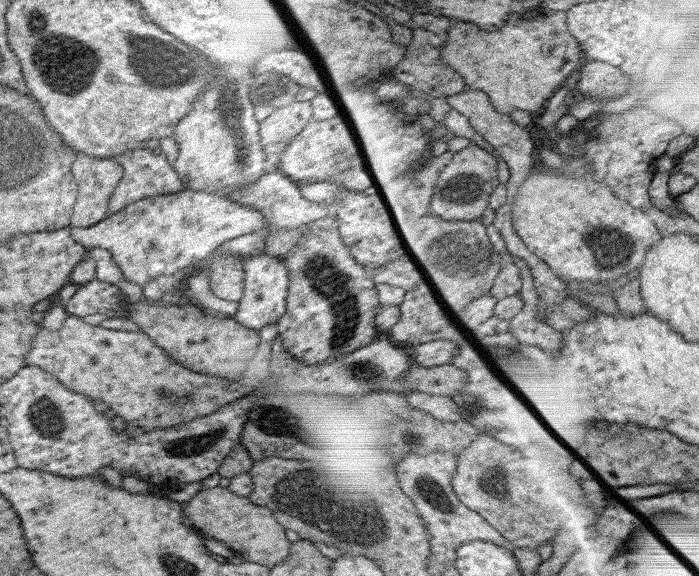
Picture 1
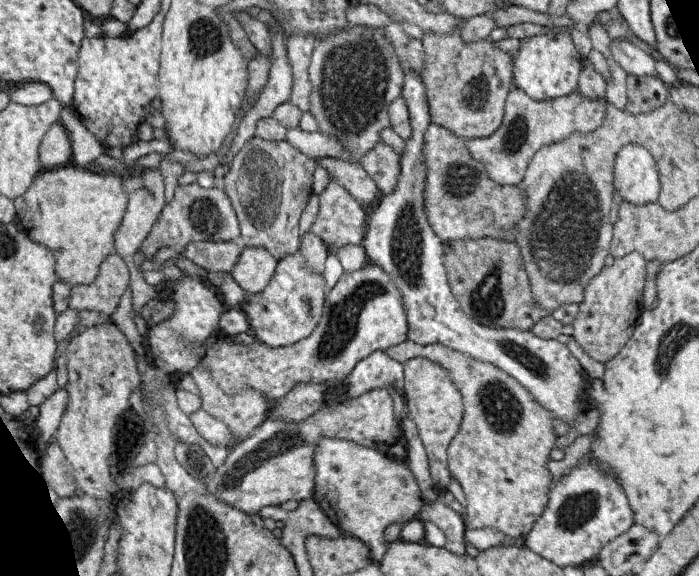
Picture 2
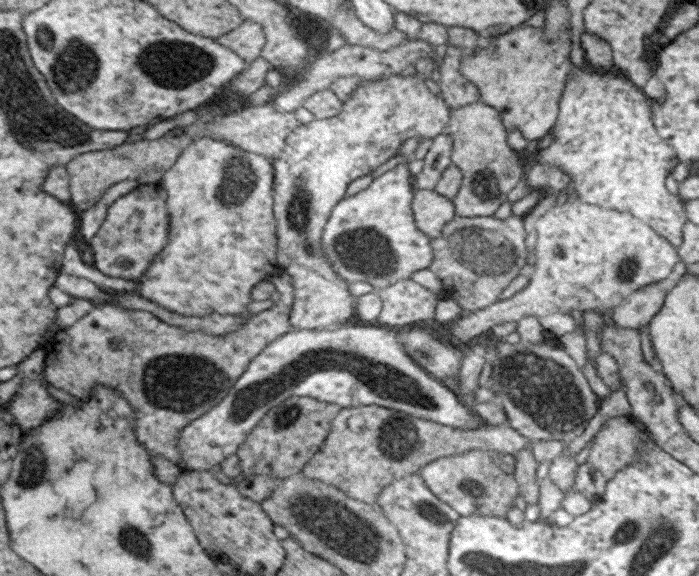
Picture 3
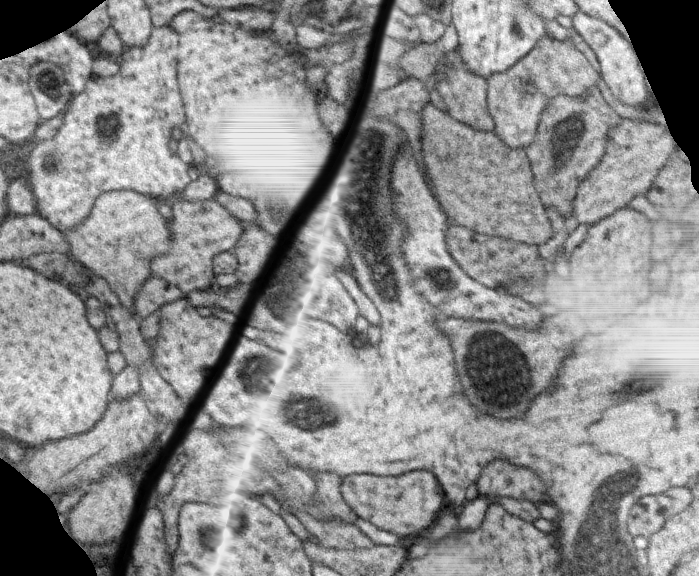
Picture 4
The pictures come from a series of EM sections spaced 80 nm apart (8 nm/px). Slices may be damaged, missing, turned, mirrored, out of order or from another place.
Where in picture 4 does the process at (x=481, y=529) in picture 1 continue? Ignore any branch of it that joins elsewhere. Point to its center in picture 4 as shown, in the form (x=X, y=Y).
(x=517, y=96)

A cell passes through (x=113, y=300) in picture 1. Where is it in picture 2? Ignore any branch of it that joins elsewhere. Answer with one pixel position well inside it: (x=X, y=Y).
(x=451, y=523)

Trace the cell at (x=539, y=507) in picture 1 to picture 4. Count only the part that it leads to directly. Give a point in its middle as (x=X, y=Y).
(x=465, y=94)

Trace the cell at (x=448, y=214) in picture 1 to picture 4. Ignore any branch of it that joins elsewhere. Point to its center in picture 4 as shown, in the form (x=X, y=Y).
(x=201, y=231)

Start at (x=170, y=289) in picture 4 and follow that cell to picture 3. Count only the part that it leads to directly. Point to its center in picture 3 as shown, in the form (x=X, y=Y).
(x=456, y=91)

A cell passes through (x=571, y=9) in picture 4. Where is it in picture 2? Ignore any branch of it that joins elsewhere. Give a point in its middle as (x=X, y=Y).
(x=634, y=60)

